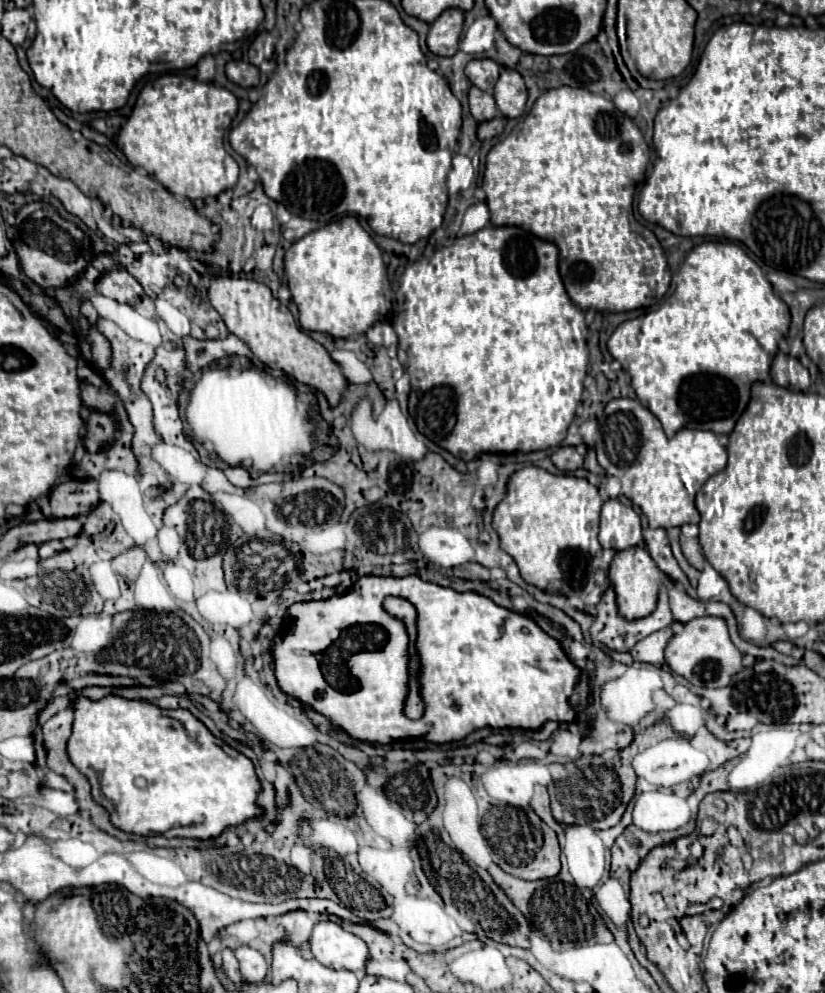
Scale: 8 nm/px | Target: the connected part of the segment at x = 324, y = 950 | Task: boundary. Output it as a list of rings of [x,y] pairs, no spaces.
[[[318,922],[314,926],[310,948],[314,958],[332,970],[358,972],[364,970],[364,962],[368,960],[366,944],[334,922]]]

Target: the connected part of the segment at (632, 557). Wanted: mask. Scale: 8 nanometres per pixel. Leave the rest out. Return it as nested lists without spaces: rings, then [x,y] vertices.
[[[628,548],[626,552],[616,552],[612,564],[610,564],[610,580],[616,590],[616,600],[618,600],[618,612],[628,618],[644,618],[656,608],[656,598],[658,598],[658,586],[660,586],[660,570],[654,564],[652,556],[648,550],[642,548]]]

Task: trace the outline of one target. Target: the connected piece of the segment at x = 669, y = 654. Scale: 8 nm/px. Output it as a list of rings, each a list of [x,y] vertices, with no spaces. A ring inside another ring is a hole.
[[[704,616],[684,624],[684,630],[674,634],[666,644],[666,662],[672,672],[684,676],[694,686],[706,688],[728,686],[730,678],[742,670],[742,654],[730,640],[726,620],[718,620],[716,616]]]

